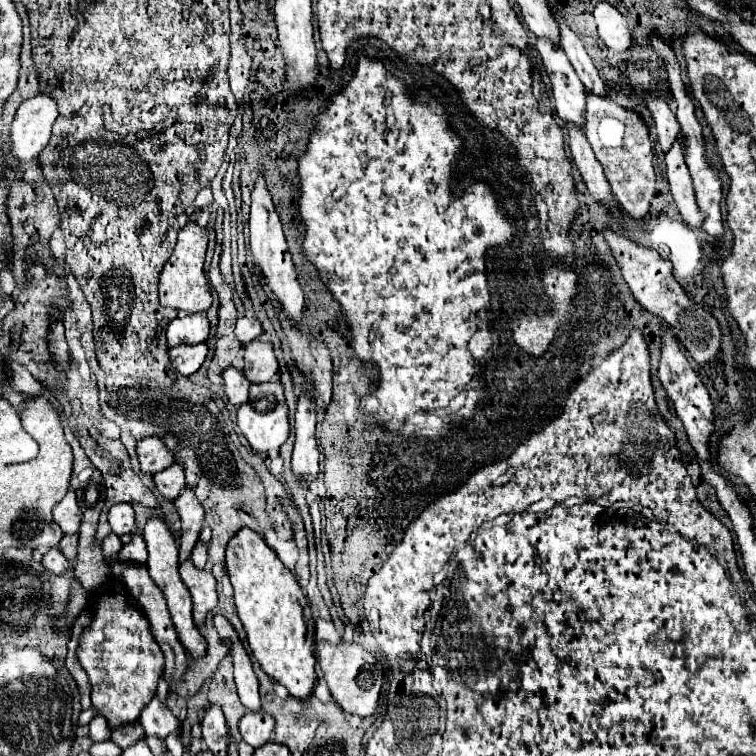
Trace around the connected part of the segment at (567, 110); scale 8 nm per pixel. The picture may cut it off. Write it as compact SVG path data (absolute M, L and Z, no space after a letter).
M537 38L535 48L543 58L543 66L551 78L551 90L555 98L555 112L561 120L573 122L583 128L585 112L585 86L575 74L569 58L547 38Z

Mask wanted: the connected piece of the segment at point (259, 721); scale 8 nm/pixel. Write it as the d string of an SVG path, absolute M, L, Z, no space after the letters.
M259 710L259 712L247 712L239 720L239 732L241 732L241 738L249 746L259 748L261 744L269 742L271 732L273 732L273 724L275 724L273 716L269 716L263 710Z

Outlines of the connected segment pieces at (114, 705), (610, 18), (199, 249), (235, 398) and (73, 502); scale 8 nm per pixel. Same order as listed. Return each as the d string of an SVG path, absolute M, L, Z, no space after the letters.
M111 576L105 584L101 584L101 588L93 590L93 598L89 602L89 610L93 614L91 624L83 628L81 638L79 638L79 646L77 646L77 658L83 666L83 670L89 676L91 682L91 702L93 708L107 718L107 724L111 730L125 726L125 724L133 724L137 722L137 716L141 716L143 708L149 704L149 700L153 700L159 678L165 670L165 656L159 648L159 644L155 642L153 634L151 634L151 626L147 616L143 614L143 610L131 600L125 584L117 578Z
M595 6L595 24L599 30L601 40L605 42L605 46L609 46L611 50L623 52L631 46L631 32L629 32L629 24L623 20L623 16L619 14L617 8L613 6Z
M187 222L179 230L175 250L161 270L161 278L159 278L159 304L161 306L175 308L185 314L205 312L211 306L213 298L207 286L207 278L203 274L205 250L207 250L207 228L201 228L195 222Z
M227 368L223 370L221 374L223 378L223 386L225 386L225 392L227 392L227 398L233 406L241 406L245 404L245 400L249 400L249 380L245 378L245 374L237 368Z
M71 488L67 492L67 496L61 500L61 504L57 504L57 508L53 508L53 518L65 534L75 534L79 530L81 512L77 506L77 496Z

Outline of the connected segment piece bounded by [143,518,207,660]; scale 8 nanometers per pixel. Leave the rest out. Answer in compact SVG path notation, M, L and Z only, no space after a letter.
M149 518L147 520L143 538L145 538L145 544L147 544L147 552L149 552L149 558L147 558L149 574L151 574L153 582L163 590L163 596L167 600L167 608L169 608L169 614L171 614L177 638L181 640L181 646L187 650L187 654L191 658L201 660L207 654L207 640L201 636L201 632L197 630L197 626L193 624L193 618L191 618L191 596L189 596L189 590L185 588L185 584L181 582L181 576L177 572L177 568L179 568L177 542L175 542L173 534L169 532L167 524L163 520L159 520L159 518Z

